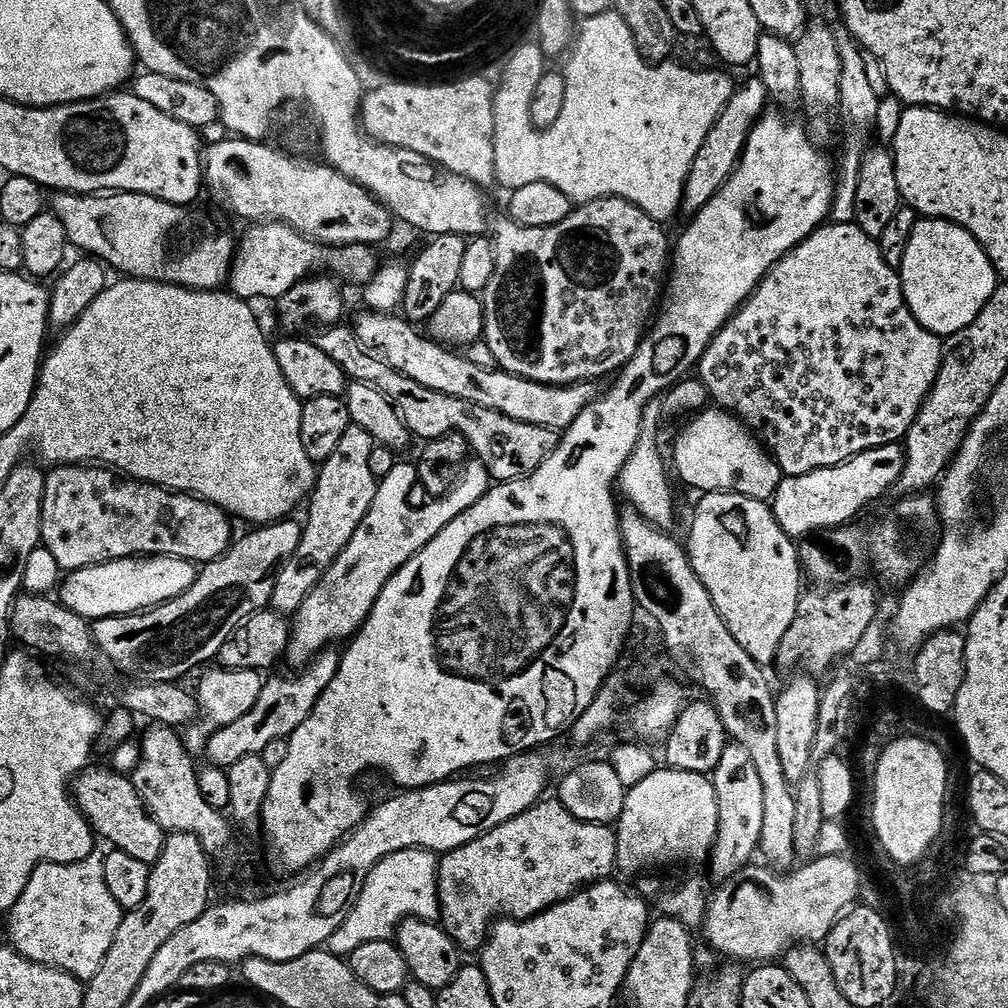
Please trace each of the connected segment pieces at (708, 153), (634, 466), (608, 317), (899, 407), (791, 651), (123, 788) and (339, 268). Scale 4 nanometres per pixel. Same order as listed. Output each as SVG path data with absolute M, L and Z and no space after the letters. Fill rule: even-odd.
M752 78L744 85L733 91L730 102L724 105L720 117L714 122L710 134L706 134L706 142L698 146L698 154L694 154L694 162L690 166L690 174L686 178L684 187L683 211L688 214L700 212L722 190L722 186L732 176L736 163L740 161L740 155L752 133L752 126L764 115L769 107L770 97L766 86L759 78ZM768 104L768 105L767 105Z
M651 400L642 414L640 437L638 444L634 446L634 454L630 454L626 466L622 466L620 471L618 492L623 499L624 496L628 499L625 501L636 509L637 514L646 518L646 522L650 522L655 528L668 530L672 523L677 523L676 500L672 497L672 484L668 481L669 465L666 460L664 465L664 460L660 457L660 420L662 421L661 401Z
M607 196L605 200L591 200L588 204L573 207L561 224L549 228L523 228L510 218L503 218L491 225L490 239L496 248L494 258L494 274L490 277L490 286L482 293L484 302L484 335L483 343L488 343L488 352L493 356L495 363L503 371L526 378L530 382L539 384L583 384L599 381L599 376L611 377L619 373L624 365L634 358L641 340L646 335L646 322L653 319L658 308L658 301L662 296L662 289L666 284L666 277L670 272L670 240L663 232L661 221L650 218L638 206L626 202L617 196Z
M825 223L809 234L794 250L790 250L760 280L752 295L736 309L736 313L720 328L720 333L708 343L698 365L698 378L706 386L711 403L715 407L731 412L743 420L758 437L767 451L771 452L784 476L801 476L814 470L833 468L850 458L887 444L903 441L908 430L924 405L924 399L932 392L934 382L944 361L946 344L941 337L926 330L914 318L904 301L904 288L900 284L900 273L891 268L882 258L879 243L867 236L853 223Z
M849 582L827 590L805 591L798 602L798 610L794 614L794 622L790 622L790 630L786 630L786 638L782 638L780 648L776 652L775 663L784 668L792 668L801 664L801 669L809 673L827 673L835 660L851 657L854 646L862 639L862 634L877 623L876 592L868 584Z
M85 768L70 785L72 799L101 841L109 840L115 851L130 854L130 858L138 858L138 862L154 865L164 850L166 833L148 812L131 779L123 772L108 768Z
M256 222L249 228L252 229L244 237L239 237L236 245L237 258L232 261L230 277L230 291L241 300L257 302L256 300L264 299L276 302L282 294L286 294L286 290L294 290L298 281L324 273L341 281L349 280L352 284L363 286L372 281L378 267L378 259L372 253L375 251L367 244L320 244L288 224L275 222Z

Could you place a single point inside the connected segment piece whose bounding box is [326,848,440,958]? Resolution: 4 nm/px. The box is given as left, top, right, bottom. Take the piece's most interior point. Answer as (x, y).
(403, 886)

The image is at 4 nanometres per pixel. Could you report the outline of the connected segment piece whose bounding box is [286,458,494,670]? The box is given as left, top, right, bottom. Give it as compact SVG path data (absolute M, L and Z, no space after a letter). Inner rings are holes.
M469 459L448 495L429 499L421 508L415 508L408 501L411 488L417 484L417 469L404 462L397 462L390 474L379 481L369 513L355 530L349 544L295 612L286 653L287 663L292 663L293 669L308 667L324 649L339 645L339 640L351 641L367 622L374 602L378 602L378 594L382 594L392 575L406 566L410 558L417 556L439 532L446 530L454 518L464 515L470 506L477 504L493 487L494 481L482 461Z

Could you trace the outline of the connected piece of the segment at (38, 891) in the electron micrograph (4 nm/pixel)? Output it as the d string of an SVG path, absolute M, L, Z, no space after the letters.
M94 850L82 862L73 864L39 864L26 882L26 890L22 890L22 898L14 907L8 920L8 936L11 947L16 949L30 962L45 964L68 972L81 982L87 982L98 974L98 966L106 958L110 950L110 942L114 942L114 934L118 934L118 926L124 920L125 909L114 902L110 890L106 887L106 874L104 873L105 853Z

